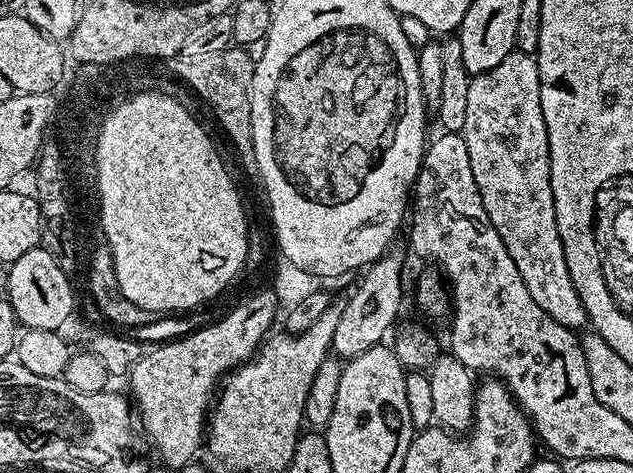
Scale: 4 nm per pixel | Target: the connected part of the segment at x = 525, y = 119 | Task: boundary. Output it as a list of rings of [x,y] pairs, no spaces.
[[[517,49],[510,52],[496,69],[488,69],[484,73],[473,76],[468,85],[468,110],[464,120],[464,129],[460,132],[464,141],[468,145],[469,160],[472,165],[472,174],[475,177],[476,186],[479,189],[480,197],[483,198],[484,207],[487,210],[488,217],[491,218],[492,225],[504,241],[504,246],[508,253],[512,255],[512,260],[516,261],[516,269],[520,269],[520,277],[524,277],[524,285],[528,285],[528,293],[536,300],[536,305],[548,313],[560,325],[571,329],[582,329],[587,326],[588,320],[586,310],[576,293],[576,285],[572,285],[572,277],[568,273],[568,261],[564,261],[564,245],[560,241],[560,229],[556,229],[556,205],[552,197],[552,177],[550,176],[550,150],[548,149],[548,129],[544,125],[544,109],[540,109],[540,69],[538,60],[534,55],[529,55]]]

